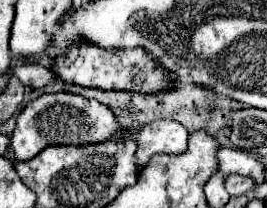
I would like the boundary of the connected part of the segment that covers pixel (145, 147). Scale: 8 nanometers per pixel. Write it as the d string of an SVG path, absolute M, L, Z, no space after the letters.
M155 121L151 125L145 125L139 131L139 149L137 149L137 161L141 167L149 161L151 155L165 153L165 155L179 155L187 151L189 133L187 129L177 121Z

